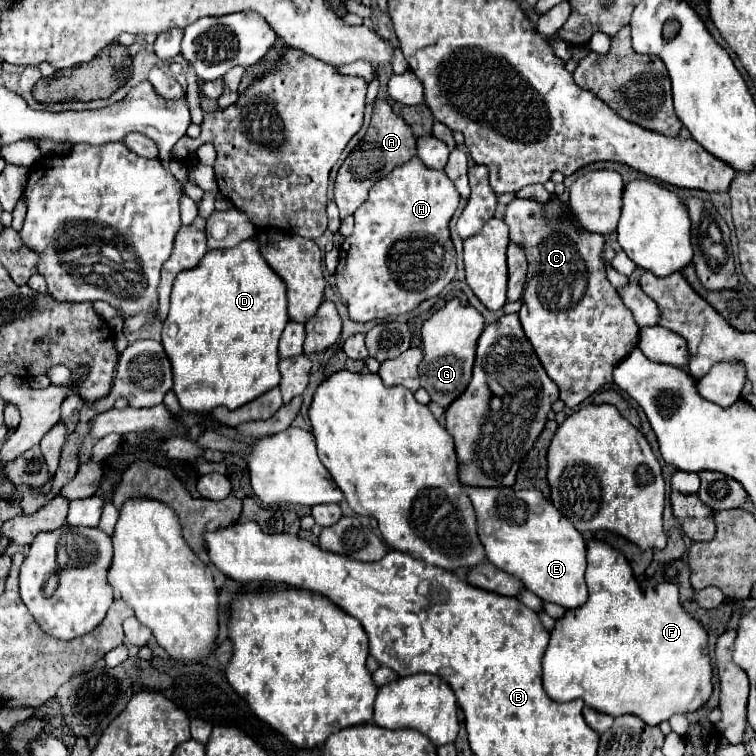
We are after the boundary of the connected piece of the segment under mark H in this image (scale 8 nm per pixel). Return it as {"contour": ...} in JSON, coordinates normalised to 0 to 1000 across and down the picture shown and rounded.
{"contour":[[[554,208],[522,221],[509,237],[491,247],[485,266],[470,279],[470,306],[451,321],[446,351],[446,382],[470,425],[509,422],[549,409],[567,393],[581,390],[602,366],[602,327],[594,311],[594,292],[607,271],[607,255],[589,226],[567,224]]]}

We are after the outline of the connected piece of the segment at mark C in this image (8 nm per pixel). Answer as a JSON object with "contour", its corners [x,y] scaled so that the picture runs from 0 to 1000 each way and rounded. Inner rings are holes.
{"contour":[[[681,261],[671,274],[668,295],[673,298],[676,319],[692,327],[700,343],[697,374],[689,390],[692,406],[687,411],[689,433],[724,496],[737,507],[742,530],[747,530],[750,538],[763,538],[792,512],[811,504],[808,493],[813,483],[845,454],[845,433],[837,422],[837,414],[827,406],[816,382],[803,369],[803,353],[798,343],[800,316],[792,308],[769,303],[758,290],[750,290],[750,284],[739,284],[739,290],[724,290],[716,266],[705,263]]]}

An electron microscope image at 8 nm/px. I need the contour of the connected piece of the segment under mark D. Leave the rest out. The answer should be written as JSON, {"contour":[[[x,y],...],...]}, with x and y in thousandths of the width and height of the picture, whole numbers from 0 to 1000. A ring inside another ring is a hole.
{"contour":[[[343,311],[340,313],[329,313],[324,319],[319,319],[313,327],[306,327],[306,329],[279,329],[269,337],[269,343],[263,345],[261,353],[250,356],[250,358],[242,358],[234,364],[231,374],[229,374],[229,385],[226,385],[226,409],[224,409],[224,417],[221,422],[216,425],[216,459],[218,459],[218,467],[226,478],[226,485],[229,485],[229,517],[239,533],[239,538],[245,544],[279,544],[290,536],[298,536],[300,541],[311,541],[311,538],[319,538],[321,533],[329,533],[335,530],[337,525],[353,520],[356,515],[366,512],[369,509],[369,488],[366,488],[366,480],[369,480],[369,470],[366,470],[366,451],[382,425],[382,417],[380,417],[380,382],[374,380],[374,369],[369,369],[369,364],[358,361],[356,353],[353,353],[353,345],[348,343],[348,337],[343,337],[343,327],[345,327],[345,316]]]}

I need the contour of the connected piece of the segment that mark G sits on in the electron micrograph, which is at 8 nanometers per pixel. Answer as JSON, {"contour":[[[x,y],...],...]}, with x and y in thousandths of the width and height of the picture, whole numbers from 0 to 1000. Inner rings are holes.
{"contour":[[[607,396],[591,398],[589,406],[575,411],[560,427],[557,454],[560,454],[562,472],[554,483],[554,499],[557,499],[557,512],[565,515],[573,533],[591,538],[599,528],[604,528],[615,517],[628,478],[628,454],[639,433],[642,425],[636,414],[623,403],[610,403]]]}

